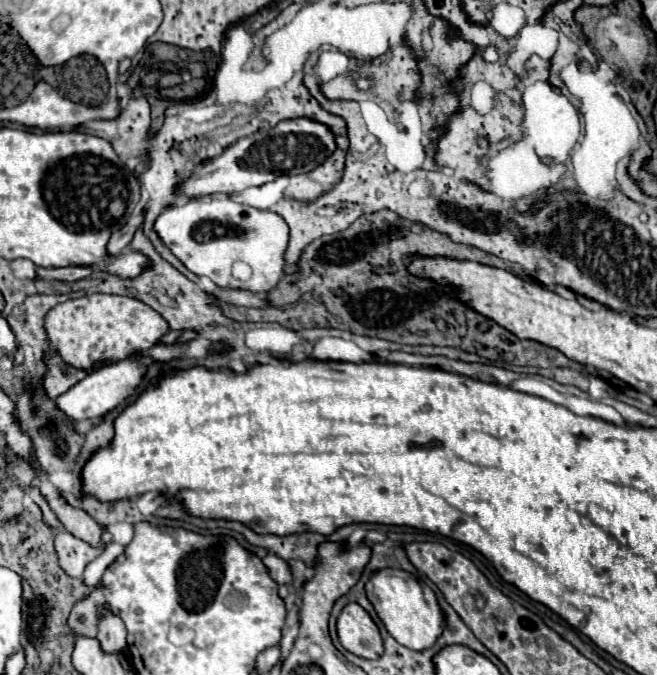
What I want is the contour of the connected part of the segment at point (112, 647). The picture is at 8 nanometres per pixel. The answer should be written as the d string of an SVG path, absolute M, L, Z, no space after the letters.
M108 606L98 618L98 636L104 652L122 652L126 648L126 626Z

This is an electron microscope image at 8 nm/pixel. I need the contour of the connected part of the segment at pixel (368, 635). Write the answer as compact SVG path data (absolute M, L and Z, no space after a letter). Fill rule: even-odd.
M348 604L338 618L338 638L342 646L362 658L378 658L384 642L376 622L360 604Z

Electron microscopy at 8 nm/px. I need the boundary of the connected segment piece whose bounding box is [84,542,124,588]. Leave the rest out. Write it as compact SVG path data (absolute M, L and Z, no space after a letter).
M110 542L108 546L106 546L106 550L94 560L94 562L90 562L88 566L86 566L86 572L84 572L84 582L92 588L92 586L96 586L98 582L100 582L100 578L102 578L102 574L104 574L104 570L116 560L116 556L118 554L122 554L124 552L124 546L122 544L116 544L116 542Z

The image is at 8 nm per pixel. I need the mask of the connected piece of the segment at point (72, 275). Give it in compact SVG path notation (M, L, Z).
M68 266L68 268L36 268L36 278L52 278L52 280L64 280L64 282L76 282L82 278L88 278L92 274L92 268L86 266Z

